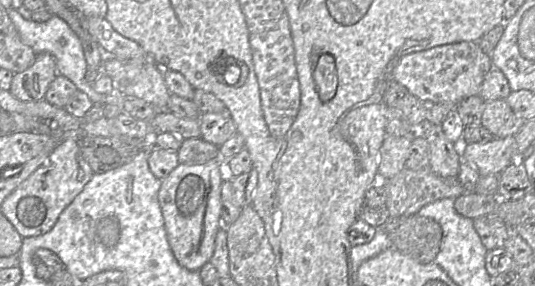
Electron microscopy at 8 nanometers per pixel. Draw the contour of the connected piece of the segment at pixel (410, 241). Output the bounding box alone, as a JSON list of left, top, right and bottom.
[384,214,443,264]

